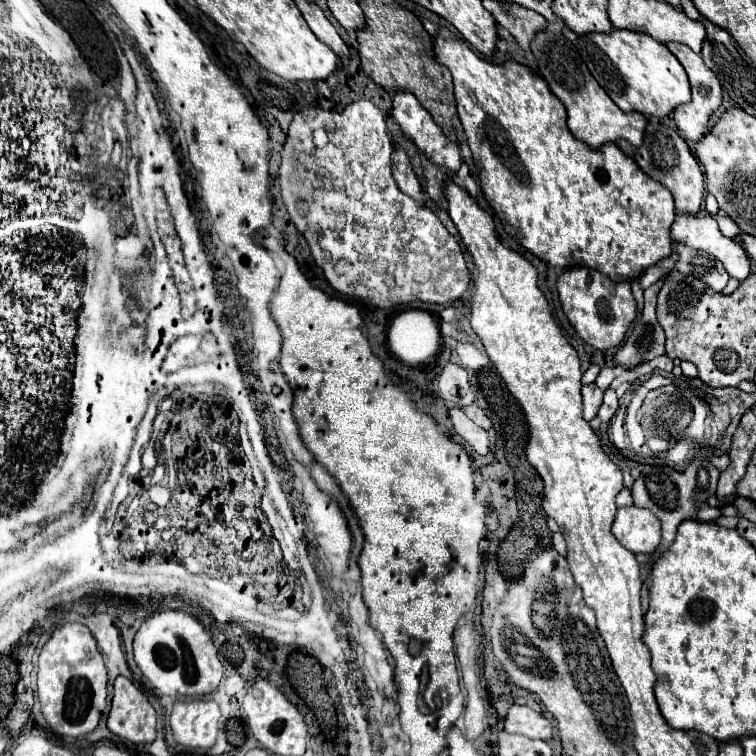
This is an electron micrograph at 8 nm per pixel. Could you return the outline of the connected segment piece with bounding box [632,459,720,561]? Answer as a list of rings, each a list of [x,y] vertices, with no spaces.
[[[692,459],[690,465],[684,471],[676,471],[666,465],[646,465],[640,473],[640,477],[634,481],[632,497],[636,507],[650,509],[662,523],[662,545],[652,555],[652,561],[656,555],[660,555],[676,537],[676,527],[684,519],[696,519],[696,511],[702,503],[708,501],[710,495],[716,493],[720,471],[708,461],[708,459]]]

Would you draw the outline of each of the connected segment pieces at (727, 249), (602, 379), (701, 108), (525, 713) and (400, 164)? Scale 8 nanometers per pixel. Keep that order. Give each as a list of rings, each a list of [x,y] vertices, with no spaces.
[[[678,215],[672,225],[672,239],[696,249],[704,249],[722,261],[730,277],[744,281],[750,273],[750,257],[744,247],[722,235],[718,223],[710,215]]]
[[[604,367],[604,369],[600,371],[598,379],[596,379],[596,385],[598,385],[602,391],[606,391],[606,389],[610,387],[610,383],[612,383],[612,379],[614,379],[614,377],[616,377],[616,369]]]
[[[668,43],[666,47],[676,55],[676,59],[678,59],[678,61],[682,63],[682,67],[686,69],[688,79],[690,79],[690,89],[692,89],[692,101],[674,109],[676,127],[680,129],[680,133],[682,133],[686,139],[698,141],[698,139],[708,131],[710,115],[712,115],[712,113],[720,107],[720,103],[722,103],[722,87],[720,87],[720,81],[718,81],[716,75],[704,65],[702,57],[696,55],[690,47],[686,47],[686,45],[682,45],[682,43]]]
[[[512,705],[508,709],[504,729],[508,733],[518,733],[530,739],[546,741],[552,737],[552,723],[544,715],[532,711],[528,705]]]
[[[392,143],[392,147],[394,147],[394,151],[392,151],[392,169],[394,169],[392,175],[394,175],[400,191],[418,199],[418,201],[424,201],[424,197],[420,193],[420,183],[418,183],[412,167],[408,163],[406,153],[396,143]]]

